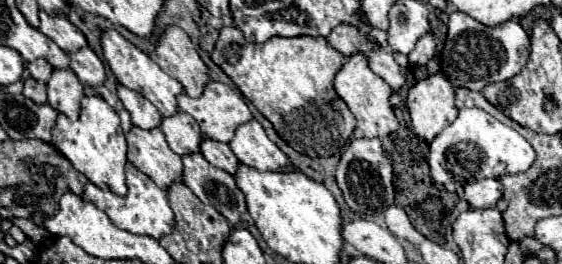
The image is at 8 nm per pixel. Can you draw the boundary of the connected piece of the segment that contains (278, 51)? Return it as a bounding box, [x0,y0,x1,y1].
[211,26,355,158]

